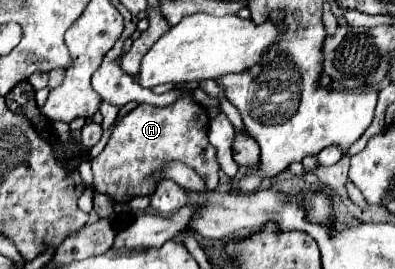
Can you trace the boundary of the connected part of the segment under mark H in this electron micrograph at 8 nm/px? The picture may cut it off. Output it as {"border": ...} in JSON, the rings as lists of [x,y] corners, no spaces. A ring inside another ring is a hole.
{"border":[[[180,87],[180,97],[172,105],[138,105],[116,123],[108,145],[92,159],[94,189],[108,195],[114,203],[128,203],[138,195],[148,197],[162,181],[162,177],[158,179],[154,173],[162,171],[170,161],[182,161],[192,167],[206,181],[210,191],[216,189],[220,165],[216,159],[216,147],[210,145],[206,135],[208,125],[210,117],[206,109],[192,99],[192,91],[186,87]]]}

